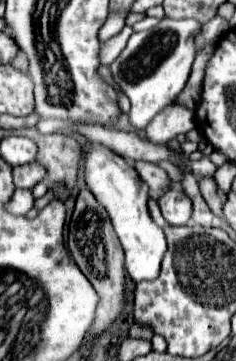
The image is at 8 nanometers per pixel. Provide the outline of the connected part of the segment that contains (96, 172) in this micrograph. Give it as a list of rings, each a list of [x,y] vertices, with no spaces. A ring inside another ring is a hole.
[[[92,144],[84,152],[84,180],[90,188],[90,192],[96,196],[96,200],[108,210],[112,226],[124,246],[126,252],[126,270],[134,282],[142,280],[154,280],[160,272],[160,262],[166,254],[166,234],[162,228],[158,228],[148,212],[148,188],[138,180],[138,174],[134,172],[134,166],[116,154],[114,150]]]

